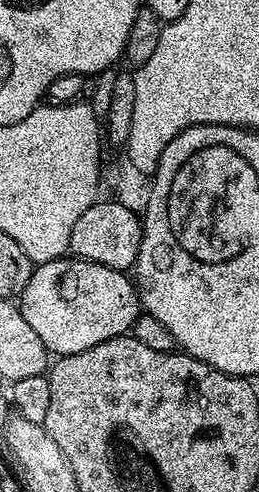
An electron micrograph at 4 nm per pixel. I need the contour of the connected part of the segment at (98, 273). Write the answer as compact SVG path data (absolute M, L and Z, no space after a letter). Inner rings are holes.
M70 255L41 262L35 268L22 292L20 308L32 331L58 357L76 355L96 343L129 334L140 315L135 282L123 270Z

